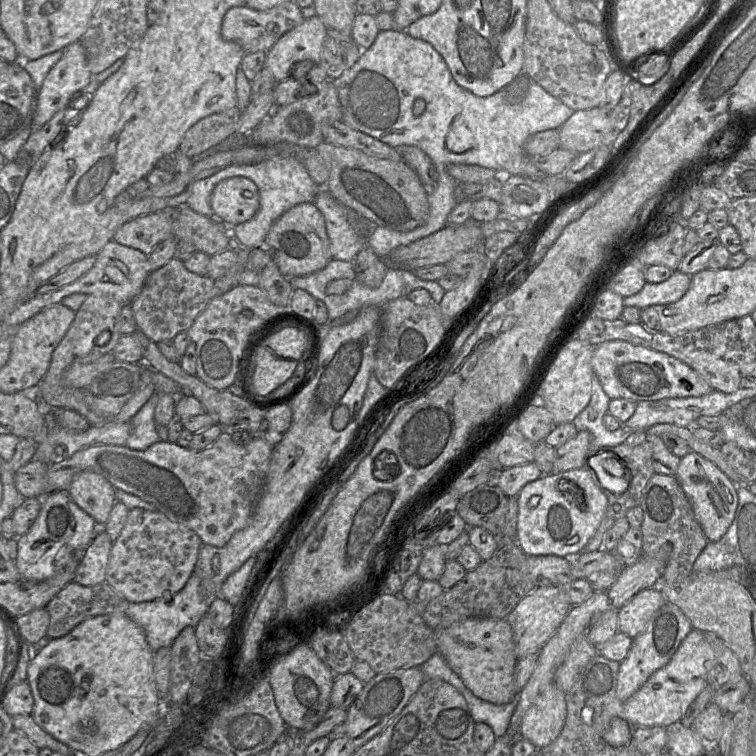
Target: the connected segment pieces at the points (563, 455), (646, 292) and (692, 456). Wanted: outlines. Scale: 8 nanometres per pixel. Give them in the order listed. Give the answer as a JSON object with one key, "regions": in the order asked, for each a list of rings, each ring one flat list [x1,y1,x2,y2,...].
{"regions":[[[583,430,579,431,574,438,557,447,553,471,550,474,582,468,584,458,590,450,590,441,590,432]],[[675,270,663,282,646,282,638,293,624,298,624,306,634,306,644,309,651,305,674,303,680,300,689,289,691,276]],[[693,451,680,459,675,477,682,487,707,540,710,542,719,541,735,517,738,506,738,486,716,465]]]}

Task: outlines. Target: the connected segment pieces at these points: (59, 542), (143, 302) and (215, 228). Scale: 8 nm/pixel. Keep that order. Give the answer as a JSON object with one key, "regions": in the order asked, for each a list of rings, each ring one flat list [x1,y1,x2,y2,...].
{"regions":[[[55,491,41,500,40,512,30,530,17,537,16,566,21,579,40,582,63,568,77,551,86,551,96,536,98,524,73,502,68,492]],[[173,257,164,266,149,274,142,290,133,299,130,306,138,329,150,340,159,343,164,340,172,340,178,333,187,331,213,298,214,280,208,276,201,276,189,271,181,260]],[[186,203,176,207,167,207,164,210,139,216,124,223,118,228,113,240,121,245,138,249,147,256,154,247,168,238,192,243,197,251,212,256,226,250,230,241,226,235,223,221,201,215,190,208]]]}

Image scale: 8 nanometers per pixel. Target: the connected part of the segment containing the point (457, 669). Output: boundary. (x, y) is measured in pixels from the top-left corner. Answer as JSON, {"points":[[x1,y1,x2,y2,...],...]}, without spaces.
{"points":[[469,618,436,632,437,652,478,698,496,705,518,697,514,671,518,660,514,635,505,619]]}

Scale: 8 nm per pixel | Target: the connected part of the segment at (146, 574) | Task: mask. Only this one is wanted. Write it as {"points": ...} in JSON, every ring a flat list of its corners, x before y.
{"points":[[133,508,129,510,125,525,112,545,105,581,132,603,173,597,193,574,202,544,194,531,169,520,161,512]]}

